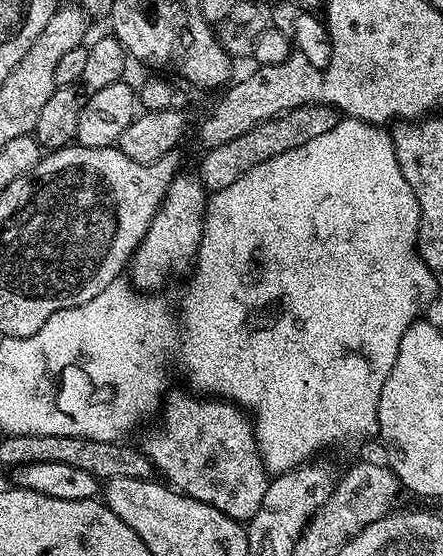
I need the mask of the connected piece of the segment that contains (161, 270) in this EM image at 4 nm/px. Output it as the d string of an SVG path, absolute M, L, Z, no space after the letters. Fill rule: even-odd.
M175 174L158 212L148 225L148 233L144 233L128 264L128 279L135 288L154 289L150 287L156 286L162 275L169 271L191 270L198 257L198 246L202 244L202 224L206 217L207 202L208 192L197 174Z

